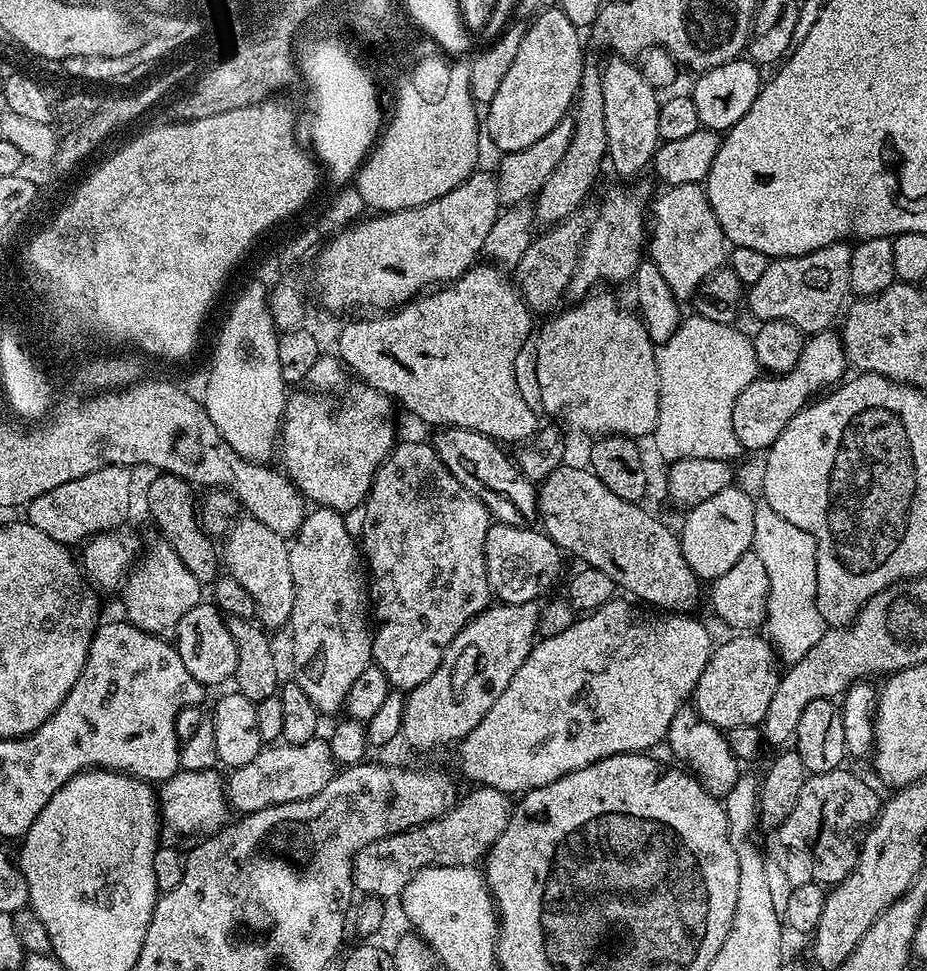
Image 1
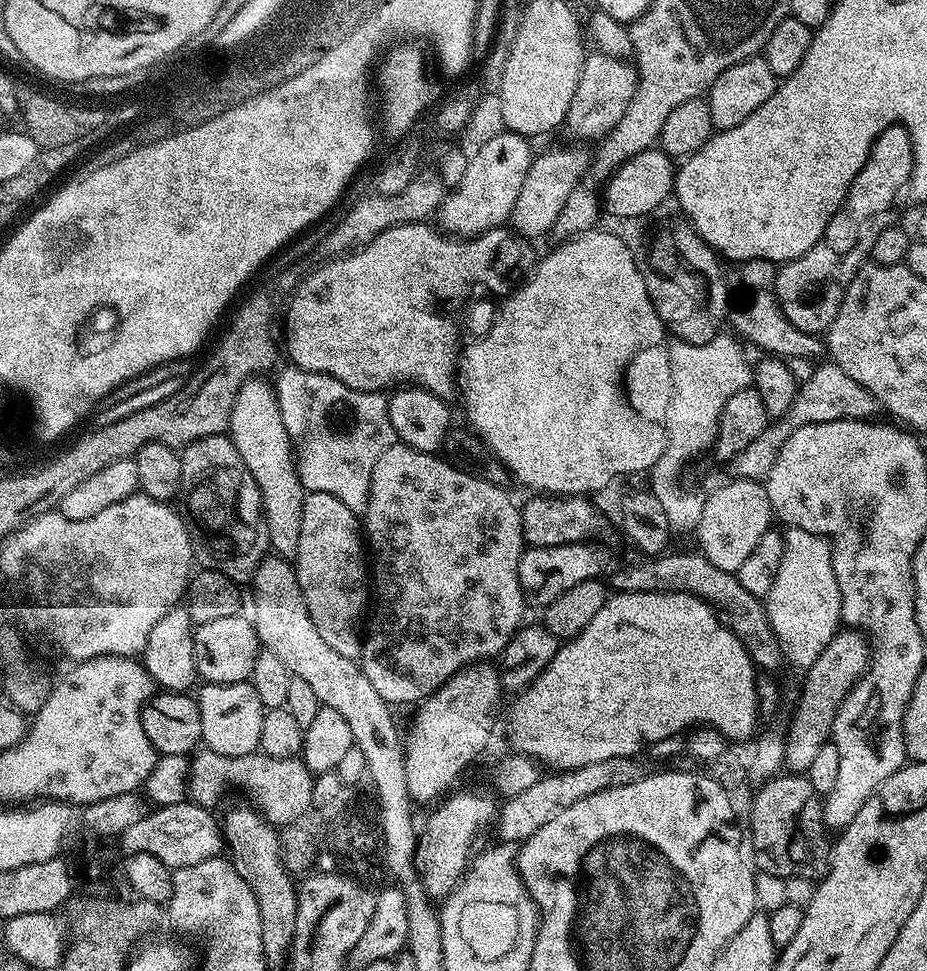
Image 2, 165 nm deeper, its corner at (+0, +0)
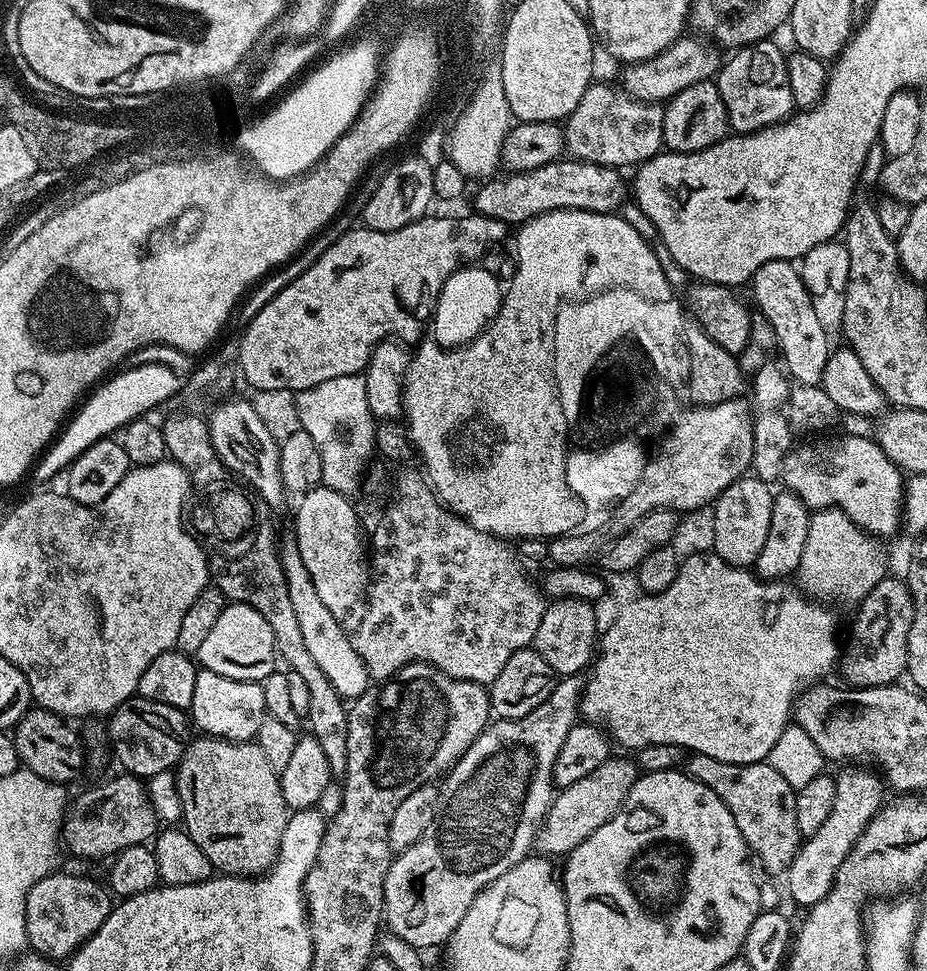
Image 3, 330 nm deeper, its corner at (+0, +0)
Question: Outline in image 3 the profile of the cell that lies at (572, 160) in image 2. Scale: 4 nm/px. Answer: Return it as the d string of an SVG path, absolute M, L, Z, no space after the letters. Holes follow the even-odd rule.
M593 82L589 84L586 94L582 94L582 102L578 102L563 125L564 143L575 159L624 170L627 164L639 166L645 160L660 155L664 148L663 117L661 105L636 100L623 87L611 88L608 84Z

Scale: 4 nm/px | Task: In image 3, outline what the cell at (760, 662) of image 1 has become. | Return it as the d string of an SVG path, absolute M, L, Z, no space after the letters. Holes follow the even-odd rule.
M610 756L606 762L602 762L593 773L586 774L581 781L561 789L552 799L552 804L544 817L544 823L538 832L534 848L537 853L556 858L556 855L566 856L578 847L582 841L590 836L599 826L605 825L610 818L617 815L623 809L625 798L628 797L633 784L640 777L639 765L631 758L616 758Z

